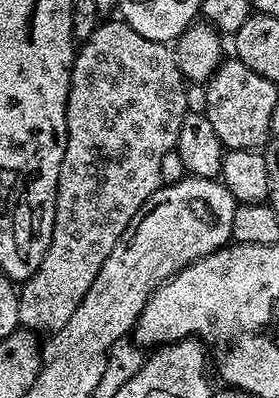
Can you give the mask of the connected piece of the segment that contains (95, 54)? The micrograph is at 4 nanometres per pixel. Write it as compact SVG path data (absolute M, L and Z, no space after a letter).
M113 18L110 23L108 21L98 23L95 33L91 33L91 37L83 40L76 48L73 57L73 72L69 82L69 96L65 110L67 145L63 153L63 165L57 182L57 204L55 205L55 225L51 233L51 245L37 272L20 284L17 296L19 324L24 330L34 333L42 333L41 331L56 333L59 329L63 329L63 325L67 325L67 321L71 321L71 313L75 313L75 309L79 309L79 301L83 301L83 297L87 297L95 277L99 277L99 269L103 269L103 261L107 261L107 257L111 257L111 249L115 249L115 241L119 241L119 237L123 237L123 233L131 225L135 213L139 213L139 209L143 209L147 197L154 195L163 186L160 177L163 157L176 148L179 141L179 129L183 125L183 117L190 110L189 95L185 92L187 80L181 74L181 66L177 62L174 48L159 41L151 41L147 37L143 37L143 33L135 33L135 29L131 29L131 25L127 25L120 18Z

